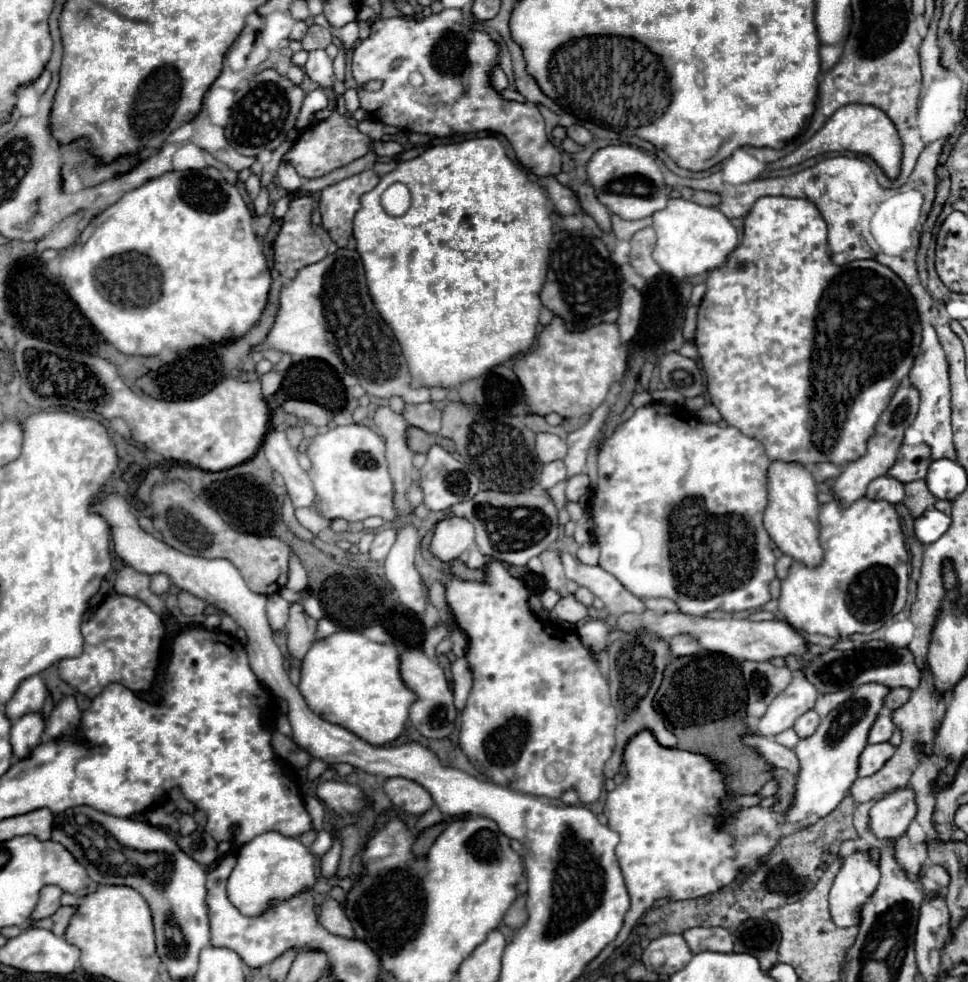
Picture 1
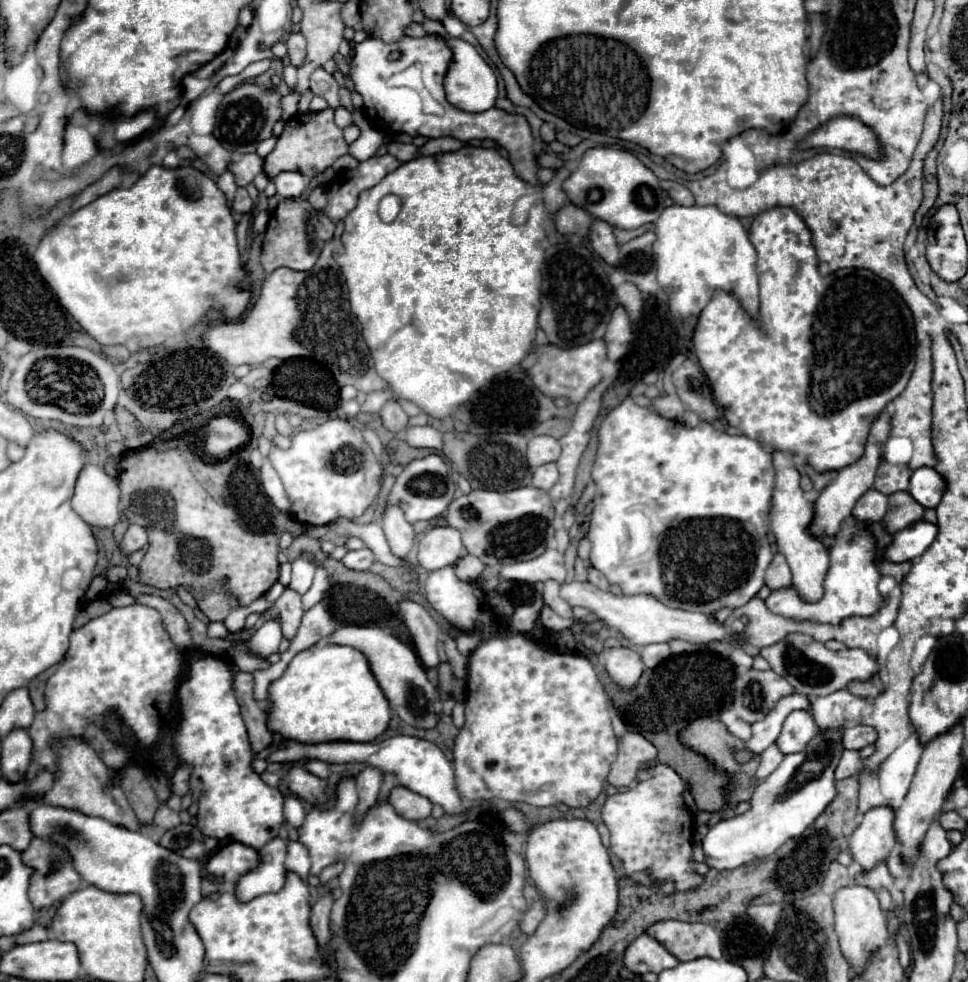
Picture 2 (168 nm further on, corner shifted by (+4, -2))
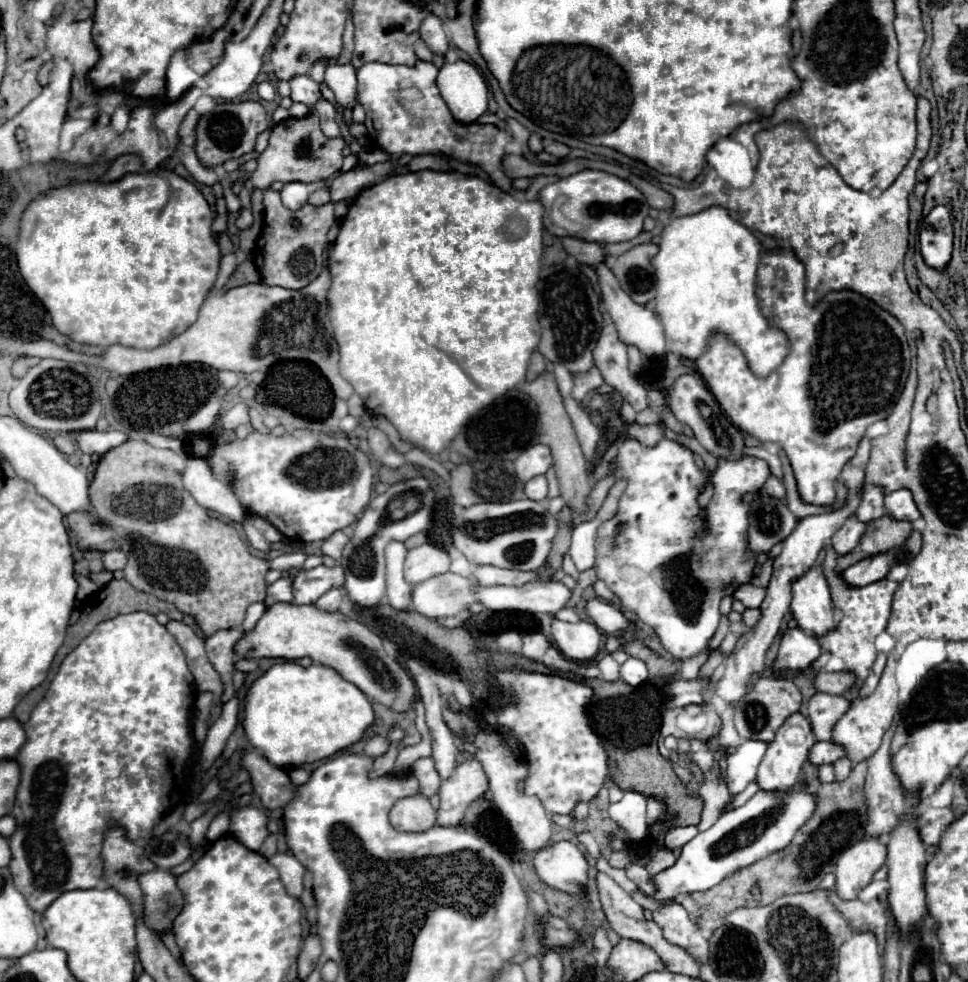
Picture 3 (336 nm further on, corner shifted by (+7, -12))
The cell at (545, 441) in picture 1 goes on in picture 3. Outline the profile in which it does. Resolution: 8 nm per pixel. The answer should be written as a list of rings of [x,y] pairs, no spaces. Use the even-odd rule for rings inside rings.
[[[534,444],[526,448],[526,452],[522,452],[514,464],[516,464],[518,480],[528,482],[534,476],[546,474],[546,470],[552,466],[552,452],[544,444]]]

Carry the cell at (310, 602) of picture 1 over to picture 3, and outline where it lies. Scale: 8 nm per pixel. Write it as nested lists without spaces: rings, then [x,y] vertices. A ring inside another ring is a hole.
[[[342,564],[332,568],[318,566],[312,570],[300,570],[294,578],[294,604],[314,604],[330,588],[342,588],[344,582],[346,572],[342,572]]]

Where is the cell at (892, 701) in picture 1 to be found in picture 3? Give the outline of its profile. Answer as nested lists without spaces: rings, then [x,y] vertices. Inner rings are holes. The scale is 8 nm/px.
[[[818,672],[814,676],[814,686],[820,692],[826,694],[836,694],[844,696],[848,690],[856,686],[856,676],[852,672],[840,672],[840,674],[828,674],[828,672]]]

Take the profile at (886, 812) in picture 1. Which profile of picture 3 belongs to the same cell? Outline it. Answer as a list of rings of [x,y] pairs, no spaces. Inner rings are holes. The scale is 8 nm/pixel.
[[[870,836],[852,844],[842,852],[836,864],[836,892],[844,900],[852,900],[870,884],[876,870],[886,860],[886,846],[878,836]]]

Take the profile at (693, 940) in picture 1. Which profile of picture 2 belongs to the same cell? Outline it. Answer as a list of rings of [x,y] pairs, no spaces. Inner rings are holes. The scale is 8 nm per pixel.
[[[659,920],[651,924],[645,934],[661,942],[679,962],[695,958],[715,958],[721,954],[721,938],[709,924],[689,924],[679,920]]]

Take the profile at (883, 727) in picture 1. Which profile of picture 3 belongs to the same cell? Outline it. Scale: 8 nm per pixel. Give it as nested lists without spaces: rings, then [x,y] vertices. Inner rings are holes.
[[[816,742],[810,750],[810,762],[812,764],[834,764],[836,760],[844,758],[846,756],[846,750],[840,746],[840,744],[834,744],[834,742]]]

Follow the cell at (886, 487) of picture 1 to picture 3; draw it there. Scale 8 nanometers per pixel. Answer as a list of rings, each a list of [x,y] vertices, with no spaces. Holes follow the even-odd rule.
[[[850,516],[850,518],[846,520],[846,524],[832,536],[832,546],[834,546],[834,550],[836,550],[840,556],[852,552],[852,550],[856,548],[858,540],[862,538],[862,532],[866,532],[866,528],[868,528],[866,522],[858,520],[856,516]]]

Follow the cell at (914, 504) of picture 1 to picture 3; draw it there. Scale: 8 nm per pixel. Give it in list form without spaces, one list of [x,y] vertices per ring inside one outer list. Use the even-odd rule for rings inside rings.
[[[882,516],[878,520],[872,520],[868,524],[866,534],[862,536],[860,544],[846,556],[838,558],[838,566],[836,570],[846,570],[848,566],[874,556],[878,552],[888,552],[890,548],[898,548],[902,546],[908,536],[912,532],[912,524],[904,522],[904,520],[894,520],[892,516]]]

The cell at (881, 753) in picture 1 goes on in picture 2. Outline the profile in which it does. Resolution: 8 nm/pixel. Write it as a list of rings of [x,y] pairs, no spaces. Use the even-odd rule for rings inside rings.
[[[845,750],[841,754],[841,760],[839,760],[837,768],[835,768],[835,778],[841,780],[841,778],[849,778],[849,776],[859,774],[861,764],[863,764],[863,760],[859,758],[859,754],[855,750]]]

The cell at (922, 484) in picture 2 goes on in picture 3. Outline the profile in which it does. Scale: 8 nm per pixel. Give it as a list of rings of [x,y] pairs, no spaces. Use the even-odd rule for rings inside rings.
[[[908,488],[890,492],[886,496],[886,512],[896,520],[908,520],[908,522],[922,518],[922,512],[918,512],[918,506],[914,504],[914,496]]]

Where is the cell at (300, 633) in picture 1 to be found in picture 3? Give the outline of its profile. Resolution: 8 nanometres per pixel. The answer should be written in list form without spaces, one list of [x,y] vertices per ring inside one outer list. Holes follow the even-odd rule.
[[[291,568],[288,578],[280,578],[272,586],[268,586],[268,590],[266,590],[266,606],[268,608],[270,608],[270,604],[278,604],[278,602],[286,602],[286,604],[294,602],[294,594],[290,586],[297,572],[297,569]]]

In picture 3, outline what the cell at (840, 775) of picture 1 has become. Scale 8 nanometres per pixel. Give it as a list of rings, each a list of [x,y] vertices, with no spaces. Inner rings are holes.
[[[796,784],[788,792],[758,790],[744,806],[722,812],[722,816],[712,828],[708,828],[706,832],[698,832],[696,838],[684,844],[676,864],[654,876],[654,884],[658,888],[654,898],[666,900],[678,894],[708,890],[720,884],[730,874],[748,868],[750,864],[772,856],[774,852],[782,852],[782,848],[790,844],[798,828],[802,828],[802,824],[810,820],[814,810],[816,796],[806,792],[806,788],[800,784]]]

